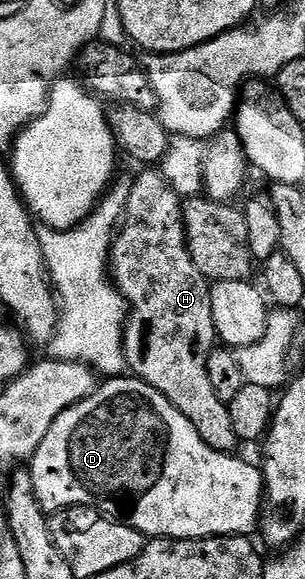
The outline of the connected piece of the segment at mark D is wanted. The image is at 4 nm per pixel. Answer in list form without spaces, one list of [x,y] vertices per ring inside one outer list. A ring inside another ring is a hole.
[[[111,377],[100,382],[90,397],[65,409],[65,413],[61,413],[61,417],[57,417],[57,421],[53,421],[49,433],[45,433],[45,441],[41,441],[40,447],[29,462],[29,470],[33,477],[33,489],[37,493],[37,501],[48,513],[62,511],[64,507],[93,507],[106,515],[108,519],[116,519],[118,523],[124,523],[137,529],[148,540],[210,539],[216,535],[251,537],[256,534],[259,517],[263,510],[263,472],[256,464],[254,467],[253,464],[246,463],[237,456],[238,454],[218,451],[205,445],[205,441],[201,441],[201,433],[197,433],[197,429],[193,429],[189,417],[180,413],[164,395],[157,393],[157,389],[153,389],[142,379]]]

